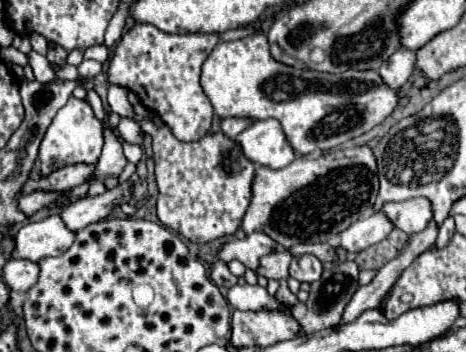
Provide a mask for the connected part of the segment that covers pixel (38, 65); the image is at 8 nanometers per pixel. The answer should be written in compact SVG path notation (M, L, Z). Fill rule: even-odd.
M31 50L27 54L27 58L29 58L29 64L33 68L33 76L35 76L37 82L47 84L47 82L55 80L55 72L53 72L53 68L51 68L51 64L49 64L49 60L45 56L41 56L41 54L37 54L37 52Z

